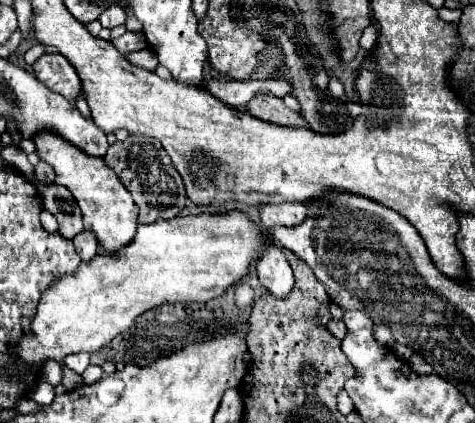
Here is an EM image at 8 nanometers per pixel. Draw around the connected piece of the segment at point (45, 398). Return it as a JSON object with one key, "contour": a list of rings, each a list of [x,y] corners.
{"contour":[[[42,381],[34,387],[34,393],[30,395],[30,399],[34,399],[36,403],[42,403],[42,405],[50,405],[54,401],[54,387],[50,383]]]}

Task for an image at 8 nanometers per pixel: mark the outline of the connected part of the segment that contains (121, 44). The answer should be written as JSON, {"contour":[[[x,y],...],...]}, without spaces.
{"contour":[[[126,31],[122,37],[112,39],[112,41],[114,41],[114,47],[122,55],[128,55],[128,53],[136,53],[136,51],[146,49],[146,41],[142,39],[142,33],[136,33],[136,31]]]}

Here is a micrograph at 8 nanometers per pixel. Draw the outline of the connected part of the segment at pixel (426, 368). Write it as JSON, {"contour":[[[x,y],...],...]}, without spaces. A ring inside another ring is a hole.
{"contour":[[[416,353],[408,359],[408,363],[410,363],[410,367],[412,367],[418,375],[428,375],[428,373],[432,373],[432,367],[430,367],[420,355],[416,355]]]}

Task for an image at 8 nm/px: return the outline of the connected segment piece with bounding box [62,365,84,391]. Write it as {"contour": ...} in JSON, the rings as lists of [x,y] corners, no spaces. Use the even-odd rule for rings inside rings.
{"contour":[[[62,365],[62,373],[64,373],[64,379],[62,379],[62,385],[66,387],[66,391],[70,391],[70,389],[76,389],[76,387],[80,387],[80,385],[84,383],[82,375],[78,375],[78,373],[70,371],[70,369],[66,369],[64,365]]]}

